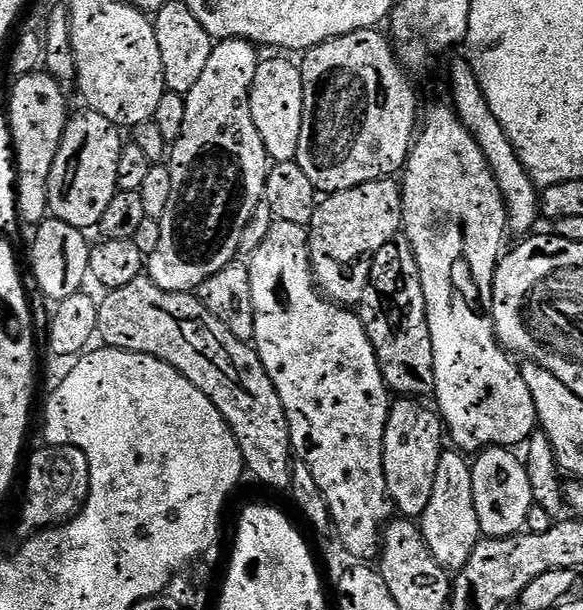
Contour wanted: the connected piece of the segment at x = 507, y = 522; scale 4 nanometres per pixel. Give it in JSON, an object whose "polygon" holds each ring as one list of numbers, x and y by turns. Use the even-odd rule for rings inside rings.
{"polygon":[[491,445,487,448,483,449,483,453,474,461,472,462,472,469,471,469,471,480,473,481,473,497,474,497,474,505,476,506,477,510,477,519,478,525,480,529,480,534,485,536,486,538,492,539,506,539,510,535,520,534,525,528,528,519,528,513,531,512,531,508,535,505,532,497,532,487,528,477,528,471,526,464,517,456,513,455,511,452,512,450,506,449,504,446,501,445]]}

